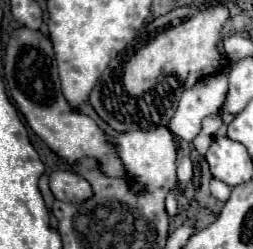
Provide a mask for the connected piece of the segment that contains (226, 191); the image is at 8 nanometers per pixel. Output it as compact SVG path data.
M211 180L211 194L217 198L217 200L221 200L221 202L225 202L227 198L229 198L229 194L231 194L231 188L227 186L227 184L223 184L221 180Z

